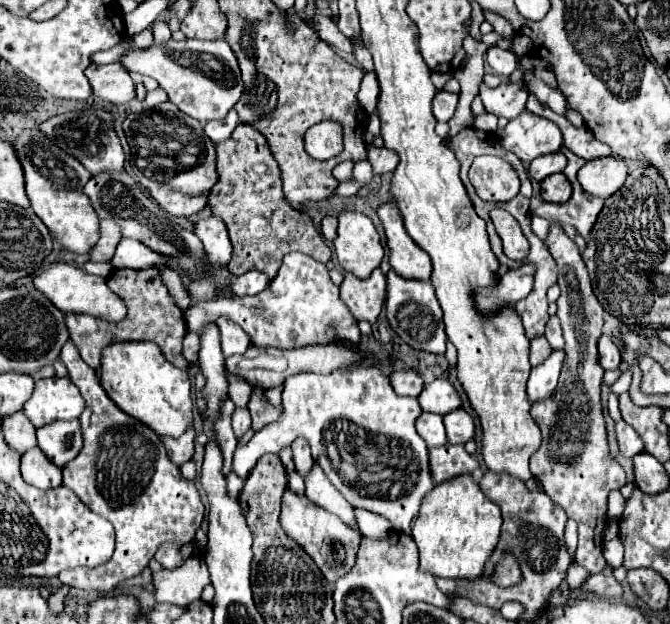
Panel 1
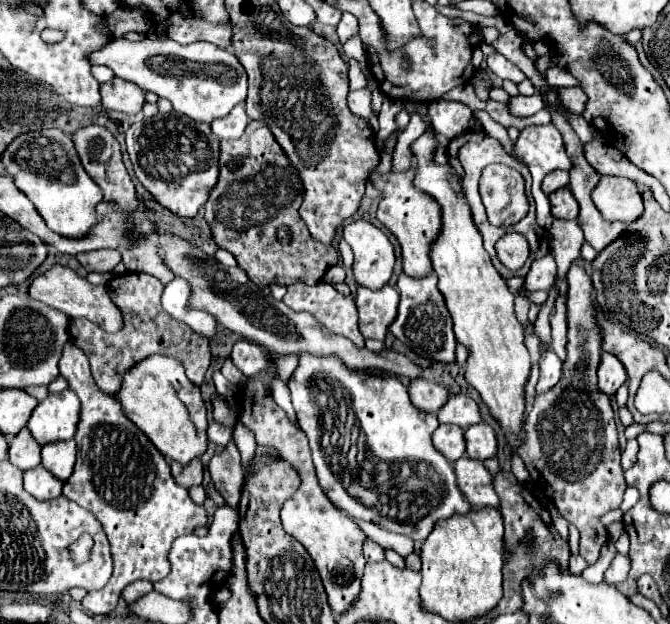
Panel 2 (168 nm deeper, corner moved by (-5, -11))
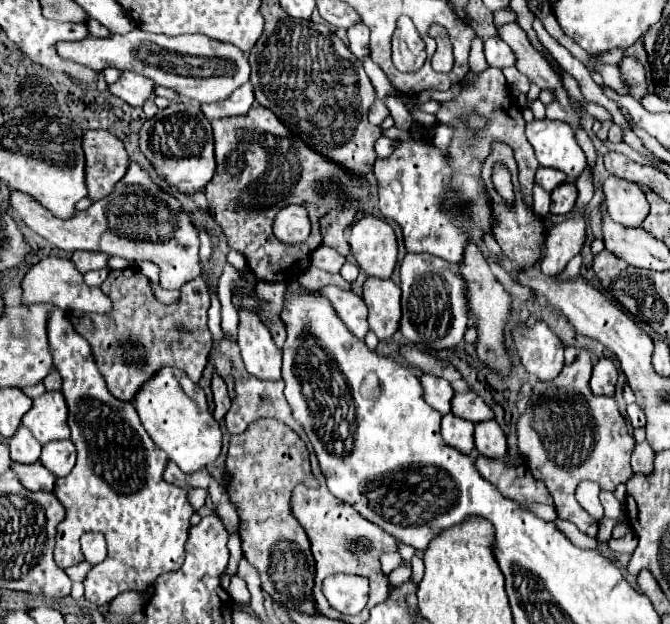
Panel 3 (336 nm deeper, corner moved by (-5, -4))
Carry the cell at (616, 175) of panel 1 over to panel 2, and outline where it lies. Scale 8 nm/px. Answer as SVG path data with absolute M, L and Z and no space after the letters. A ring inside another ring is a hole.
M601 176L591 198L609 222L635 222L643 214L643 198L637 184L627 178Z

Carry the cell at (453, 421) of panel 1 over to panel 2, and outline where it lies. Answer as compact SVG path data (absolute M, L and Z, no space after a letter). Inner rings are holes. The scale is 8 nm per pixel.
M481 422L465 430L467 440L467 454L475 460L487 460L497 454L497 438L489 424Z

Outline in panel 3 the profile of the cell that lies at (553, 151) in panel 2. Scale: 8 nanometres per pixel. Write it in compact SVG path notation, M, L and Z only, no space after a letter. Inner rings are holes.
M533 119L527 123L527 141L535 149L541 167L555 167L567 177L579 177L585 167L585 153L579 149L573 129L563 121Z

